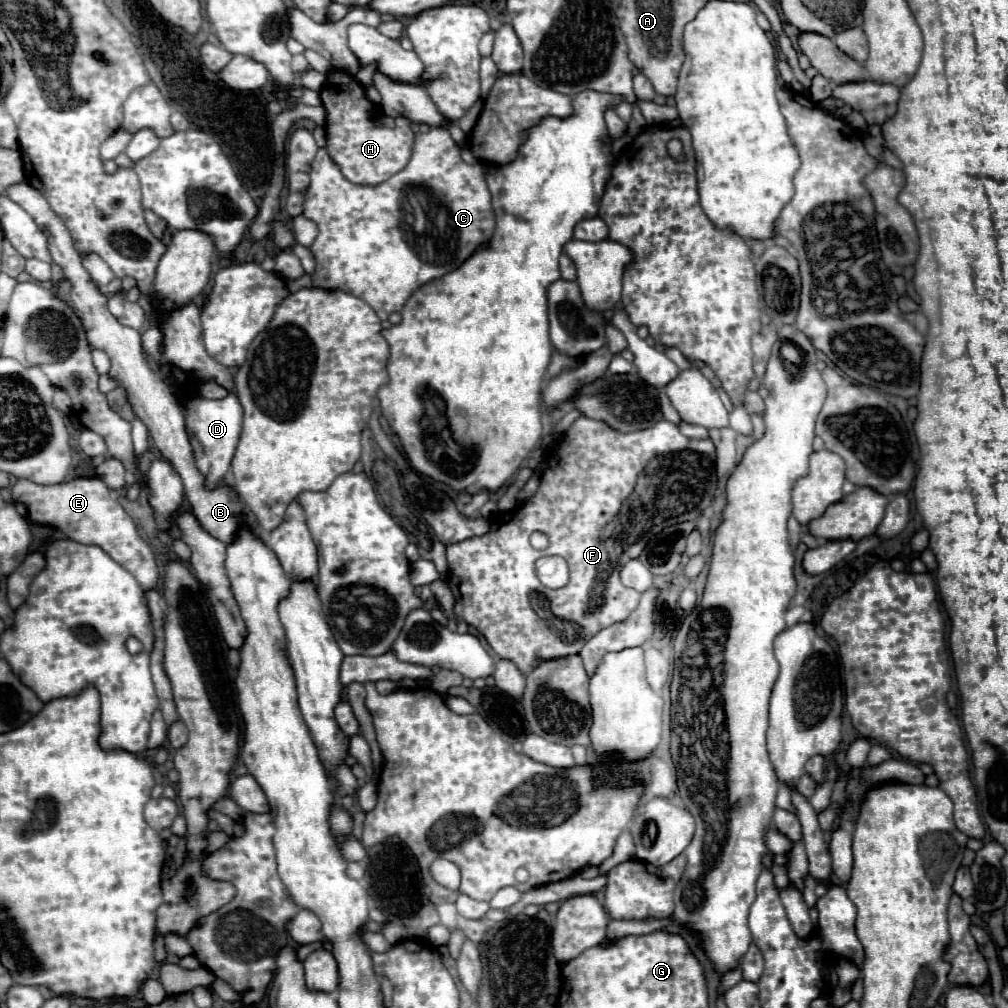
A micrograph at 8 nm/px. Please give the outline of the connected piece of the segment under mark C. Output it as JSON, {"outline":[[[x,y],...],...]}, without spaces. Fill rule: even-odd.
{"outline":[[[431,127],[429,133],[417,133],[415,149],[407,167],[381,185],[355,185],[347,181],[327,151],[319,149],[311,163],[311,185],[303,205],[303,215],[313,219],[319,227],[319,235],[311,245],[317,263],[315,273],[311,275],[315,287],[351,293],[367,301],[377,317],[385,321],[389,313],[401,311],[411,293],[421,285],[451,273],[477,249],[487,247],[491,233],[495,231],[495,213],[491,207],[491,193],[483,179],[485,167],[475,165],[463,173],[463,169],[457,171],[461,163],[463,159],[457,143],[451,139],[449,131],[441,127]]]}

